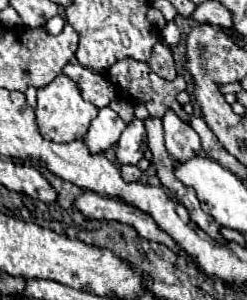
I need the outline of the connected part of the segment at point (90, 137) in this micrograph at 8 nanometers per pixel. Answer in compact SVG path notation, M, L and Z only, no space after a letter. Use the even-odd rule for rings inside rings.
M109 107L99 109L99 115L91 121L91 127L87 131L87 147L91 153L107 151L111 145L115 145L125 129L125 121Z

